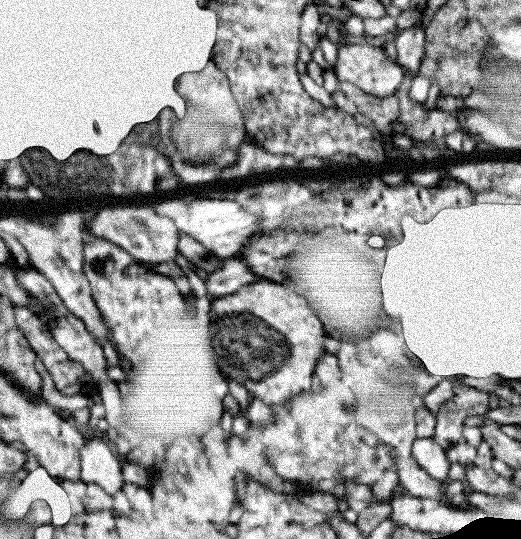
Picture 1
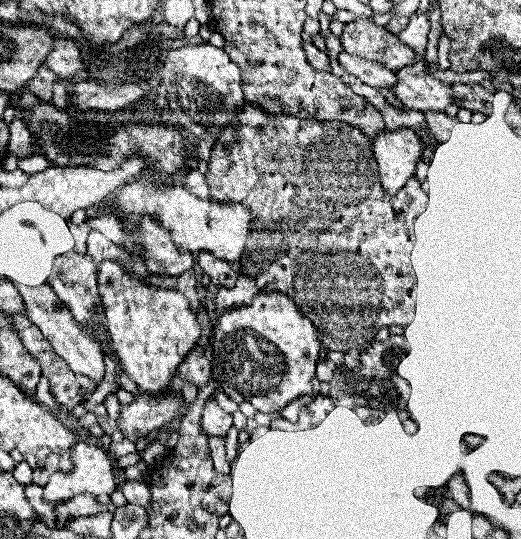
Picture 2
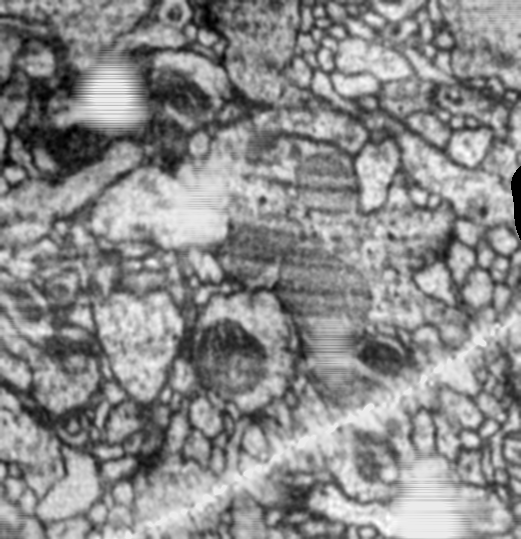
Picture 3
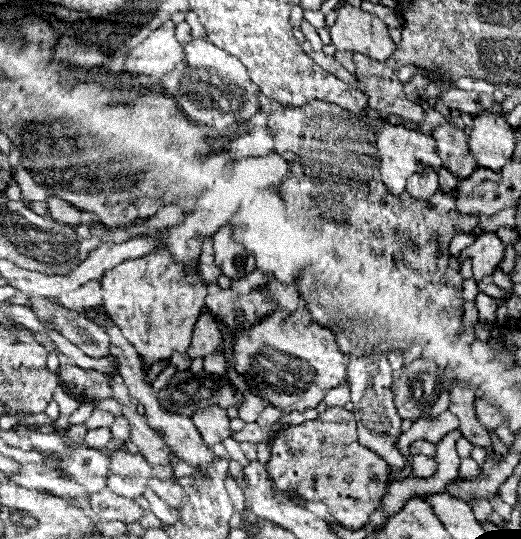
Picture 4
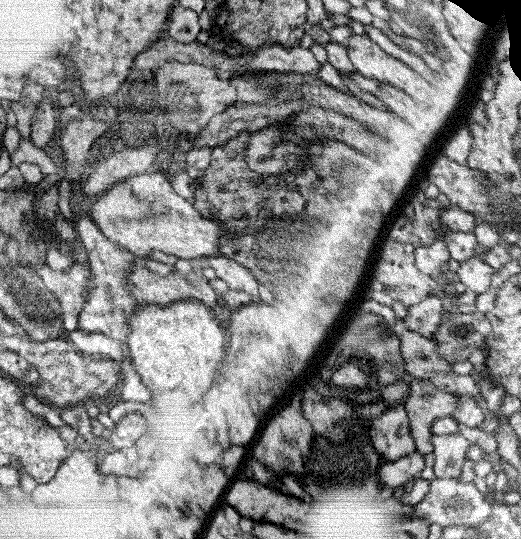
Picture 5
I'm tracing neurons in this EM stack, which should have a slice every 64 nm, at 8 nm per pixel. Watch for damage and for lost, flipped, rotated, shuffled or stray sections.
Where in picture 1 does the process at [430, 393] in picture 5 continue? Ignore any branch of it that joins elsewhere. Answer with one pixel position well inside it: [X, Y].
[471, 402]

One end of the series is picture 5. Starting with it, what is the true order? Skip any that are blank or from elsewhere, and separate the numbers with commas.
5, 3, 2, 1, 4

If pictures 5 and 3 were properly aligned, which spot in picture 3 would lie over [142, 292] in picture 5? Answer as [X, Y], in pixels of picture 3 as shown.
[119, 290]

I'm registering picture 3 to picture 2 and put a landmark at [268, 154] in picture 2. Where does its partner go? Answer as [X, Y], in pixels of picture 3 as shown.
[259, 160]

